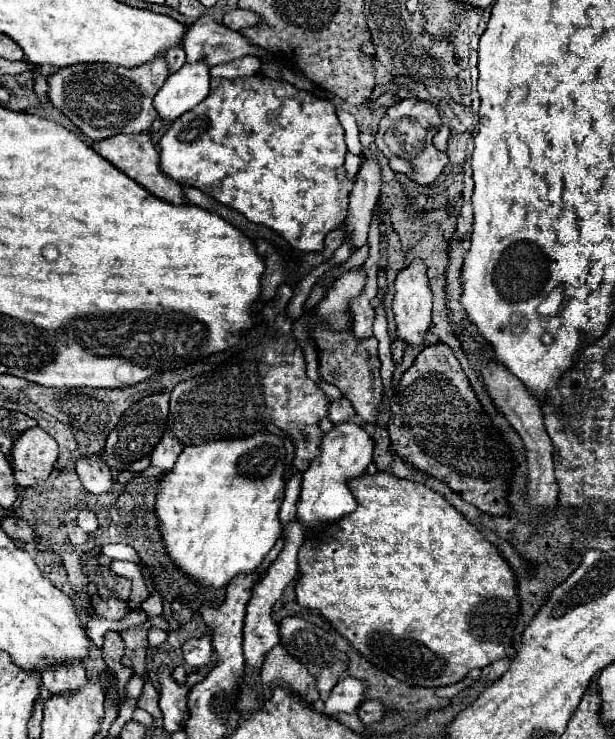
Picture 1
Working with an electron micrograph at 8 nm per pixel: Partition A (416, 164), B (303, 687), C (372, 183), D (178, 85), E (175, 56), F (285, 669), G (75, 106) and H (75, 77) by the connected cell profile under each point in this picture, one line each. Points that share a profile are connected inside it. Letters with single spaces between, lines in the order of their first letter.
A
B F
C
D
E
G H

